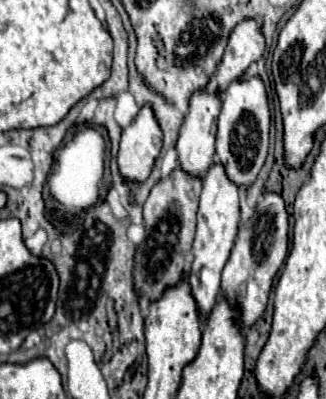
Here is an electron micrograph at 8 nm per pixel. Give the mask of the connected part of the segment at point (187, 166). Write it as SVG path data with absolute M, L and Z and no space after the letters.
M197 89L189 101L189 113L183 121L183 127L179 131L177 141L177 153L179 153L179 165L193 175L205 175L205 171L215 161L215 133L217 133L217 113L221 111L221 93L217 89Z

